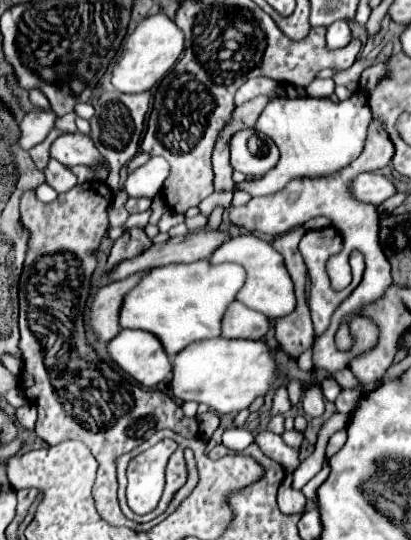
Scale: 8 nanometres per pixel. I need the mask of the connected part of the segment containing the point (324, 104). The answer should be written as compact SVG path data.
M355 93L341 103L333 103L331 99L315 99L315 97L271 99L263 109L263 113L259 115L255 129L259 129L259 133L265 133L267 137L273 139L273 143L279 147L281 159L265 177L251 181L253 187L245 187L245 181L239 183L239 187L255 197L255 195L277 193L295 177L335 175L339 169L355 161L363 151L371 119L373 115L369 111L367 97L363 93Z

